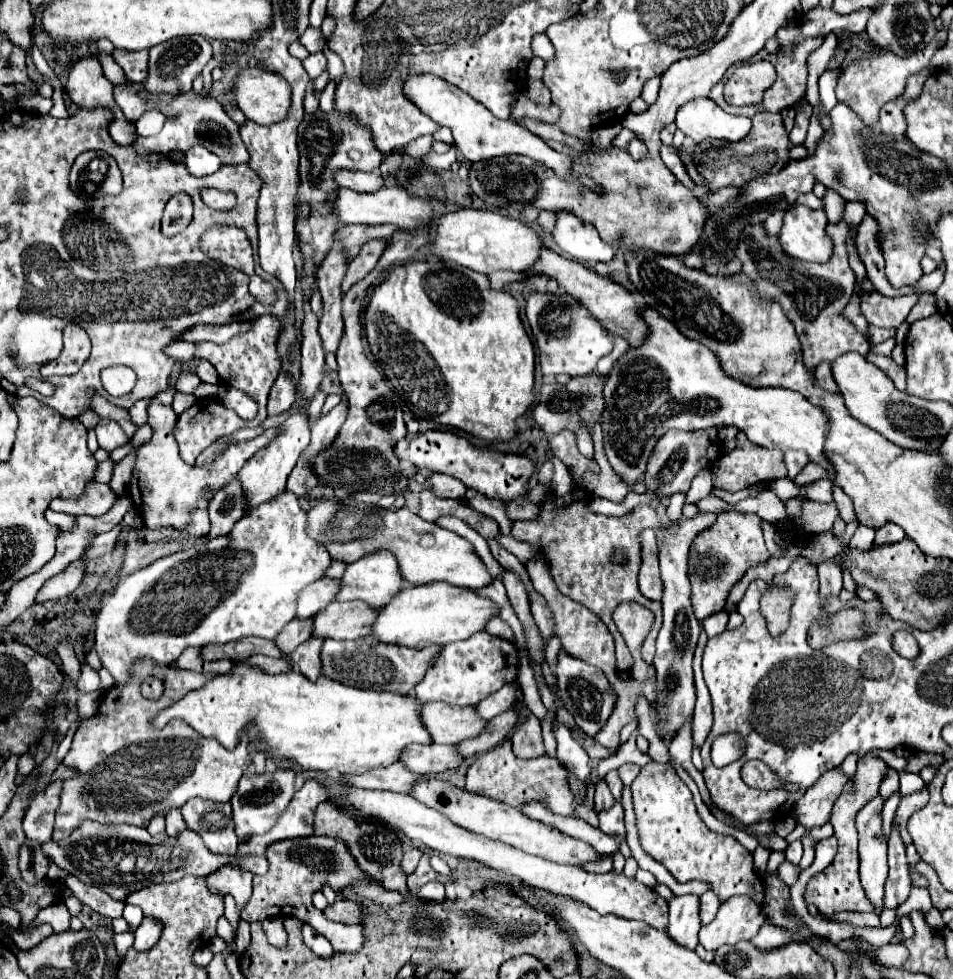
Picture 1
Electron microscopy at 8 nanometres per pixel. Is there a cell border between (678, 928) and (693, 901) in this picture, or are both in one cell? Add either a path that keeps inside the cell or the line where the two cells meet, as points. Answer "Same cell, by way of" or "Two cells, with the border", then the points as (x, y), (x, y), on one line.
Same cell, by way of (685, 915)

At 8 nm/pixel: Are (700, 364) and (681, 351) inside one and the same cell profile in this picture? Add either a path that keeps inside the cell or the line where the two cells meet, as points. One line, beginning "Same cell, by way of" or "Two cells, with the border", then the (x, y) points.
Same cell, by way of (686, 365)

